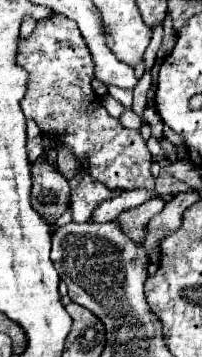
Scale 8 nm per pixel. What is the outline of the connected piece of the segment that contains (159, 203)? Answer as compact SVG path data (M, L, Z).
M152 197L146 203L142 203L140 207L123 211L118 216L118 224L136 243L141 243L144 239L147 223L149 220L160 213L164 207L164 201L160 197Z

